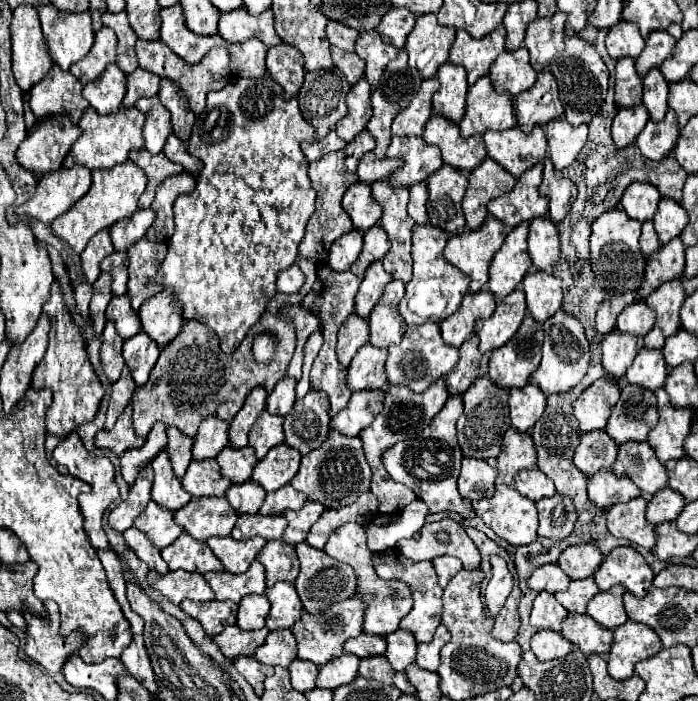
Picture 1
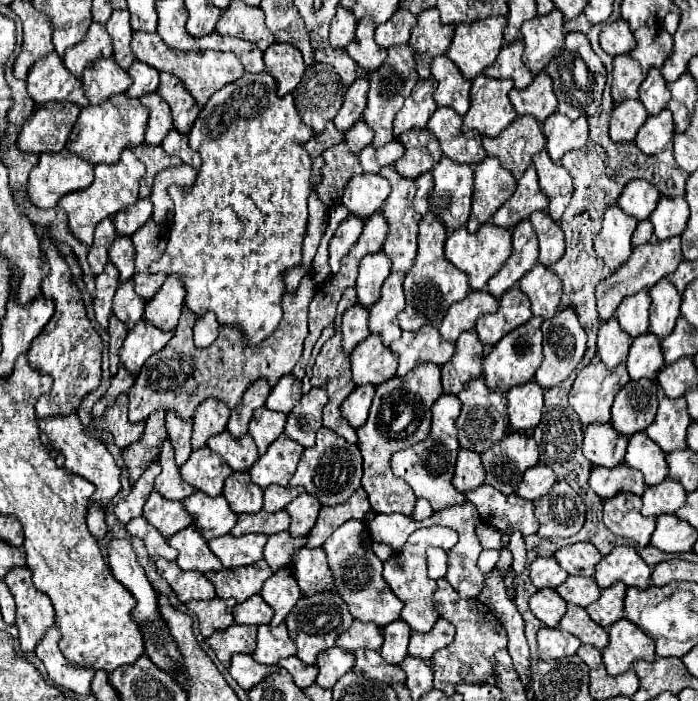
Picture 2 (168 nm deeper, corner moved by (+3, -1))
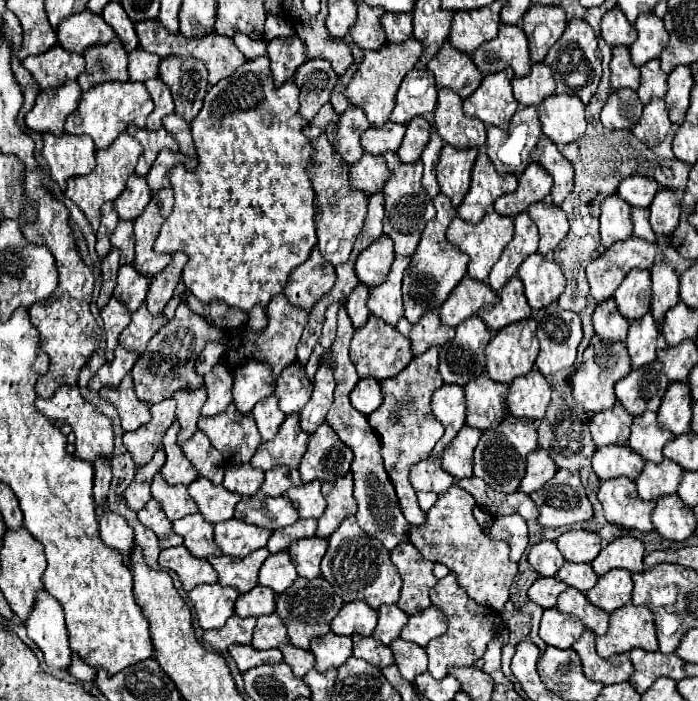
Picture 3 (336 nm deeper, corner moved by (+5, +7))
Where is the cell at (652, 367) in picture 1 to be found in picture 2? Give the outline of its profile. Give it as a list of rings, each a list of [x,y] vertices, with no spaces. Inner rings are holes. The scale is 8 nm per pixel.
[[[650,333],[634,339],[630,353],[628,353],[626,367],[628,367],[628,375],[634,381],[638,381],[642,377],[654,379],[658,375],[658,371],[664,367],[660,339],[656,335],[650,335]]]

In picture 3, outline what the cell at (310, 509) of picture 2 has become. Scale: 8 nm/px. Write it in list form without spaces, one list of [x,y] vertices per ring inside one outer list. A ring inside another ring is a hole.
[[[320,481],[304,483],[286,491],[286,497],[292,501],[300,519],[320,519],[326,511],[326,501],[320,493]]]

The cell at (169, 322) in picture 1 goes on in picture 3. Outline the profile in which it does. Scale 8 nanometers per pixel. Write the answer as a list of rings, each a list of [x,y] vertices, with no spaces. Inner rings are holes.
[[[176,253],[176,255],[172,255],[172,261],[162,271],[162,275],[156,275],[150,279],[146,305],[148,305],[148,311],[152,315],[160,315],[162,309],[166,307],[166,303],[172,299],[176,285],[182,279],[182,267],[186,261],[188,261],[188,257],[184,253]]]

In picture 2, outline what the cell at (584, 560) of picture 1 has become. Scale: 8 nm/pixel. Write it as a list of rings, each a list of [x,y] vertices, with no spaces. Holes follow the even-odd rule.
[[[574,543],[568,547],[562,547],[554,553],[556,561],[566,569],[570,575],[582,575],[582,577],[592,577],[594,567],[602,559],[598,549],[590,543]]]

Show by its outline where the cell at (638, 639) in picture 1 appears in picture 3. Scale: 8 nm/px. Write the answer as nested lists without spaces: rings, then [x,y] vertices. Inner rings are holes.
[[[628,603],[610,615],[608,633],[596,637],[596,651],[600,657],[608,659],[618,653],[630,653],[634,647],[658,651],[658,641],[654,619],[648,607]]]

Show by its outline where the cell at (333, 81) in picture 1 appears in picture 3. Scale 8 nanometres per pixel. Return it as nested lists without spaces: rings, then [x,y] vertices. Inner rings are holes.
[[[308,59],[298,67],[294,83],[300,89],[300,115],[310,121],[318,109],[330,101],[338,75],[332,71],[328,61]]]

